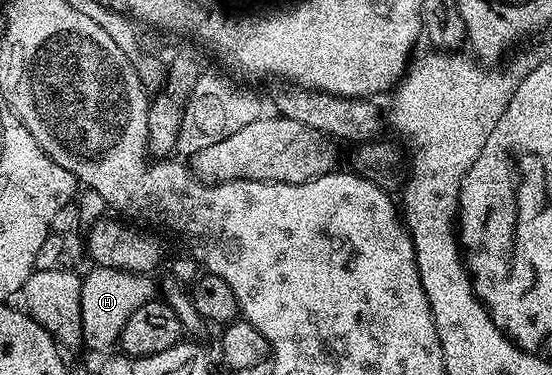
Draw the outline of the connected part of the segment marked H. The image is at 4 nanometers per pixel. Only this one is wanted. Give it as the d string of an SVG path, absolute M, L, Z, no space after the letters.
M91 267L88 273L82 274L81 287L81 331L83 345L91 349L107 349L118 342L125 323L129 323L129 315L137 311L137 307L145 307L145 303L156 300L157 281L151 275L127 272L124 269Z

